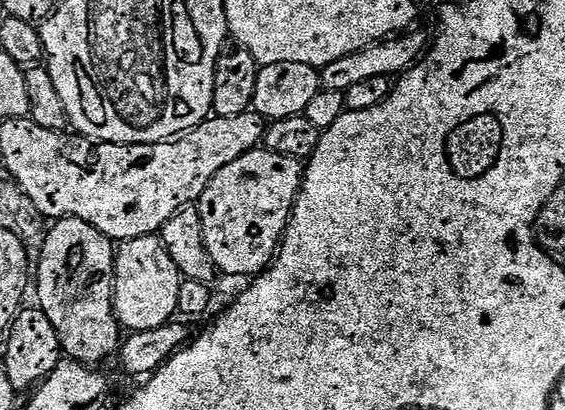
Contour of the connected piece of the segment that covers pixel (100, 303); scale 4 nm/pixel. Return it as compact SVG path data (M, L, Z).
M75 217L60 224L47 241L41 265L41 295L61 331L60 350L70 359L94 363L111 341L106 330L114 320L114 254L114 242L105 243L96 228Z

